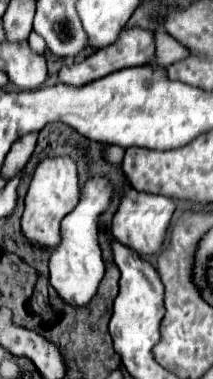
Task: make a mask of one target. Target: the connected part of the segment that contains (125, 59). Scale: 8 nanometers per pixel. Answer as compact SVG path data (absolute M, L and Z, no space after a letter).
M132 28L132 30L122 30L116 44L110 44L106 48L100 48L96 54L88 56L82 62L74 62L74 64L64 64L58 72L58 80L62 84L68 86L84 86L92 80L104 78L116 70L128 68L128 66L144 66L144 64L154 64L154 36L150 30L140 30L140 28Z

